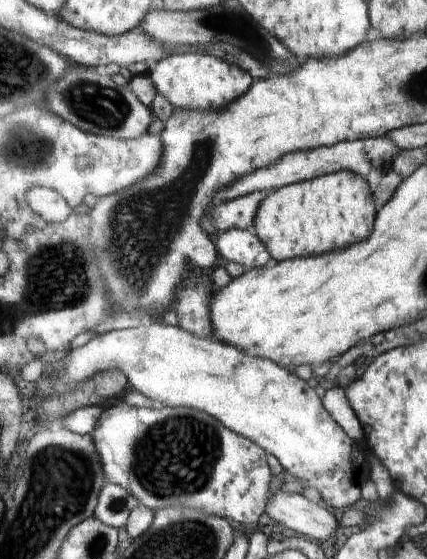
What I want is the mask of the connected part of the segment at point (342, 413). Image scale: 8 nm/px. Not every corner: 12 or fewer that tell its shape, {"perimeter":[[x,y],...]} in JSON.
{"perimeter":[[327,385],[323,402],[356,443],[362,424],[344,388]]}

